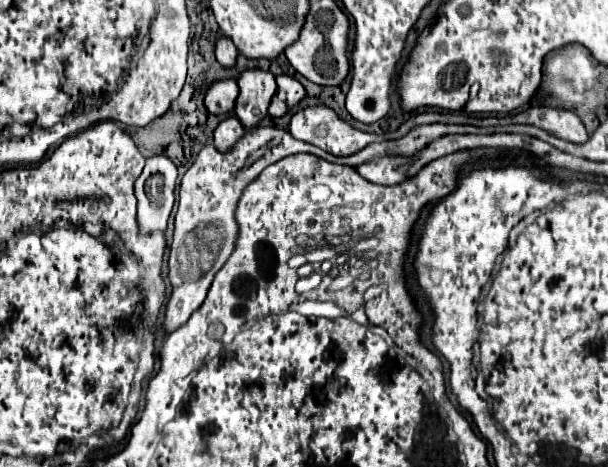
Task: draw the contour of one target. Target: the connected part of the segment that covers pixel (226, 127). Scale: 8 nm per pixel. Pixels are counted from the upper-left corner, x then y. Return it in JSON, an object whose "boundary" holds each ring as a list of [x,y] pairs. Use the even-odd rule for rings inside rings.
{"boundary":[[[230,116],[230,118],[222,120],[216,126],[216,130],[214,130],[214,146],[218,150],[230,150],[234,146],[234,142],[240,138],[240,134],[244,134],[244,128],[242,128],[240,120]]]}

